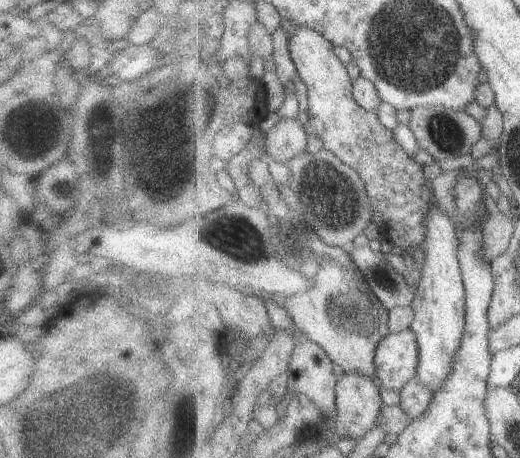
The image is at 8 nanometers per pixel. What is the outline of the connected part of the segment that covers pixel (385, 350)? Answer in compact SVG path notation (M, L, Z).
M410 329L390 333L377 350L377 380L382 388L402 390L415 380L421 360L419 336Z

